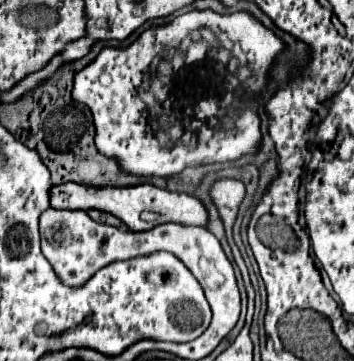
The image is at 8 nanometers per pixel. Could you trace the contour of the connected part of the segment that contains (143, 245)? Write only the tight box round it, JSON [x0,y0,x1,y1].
[40,208,154,286]

